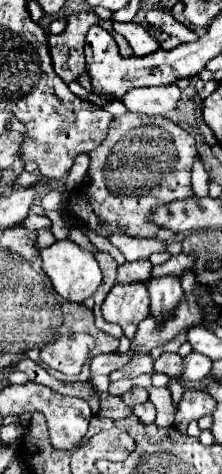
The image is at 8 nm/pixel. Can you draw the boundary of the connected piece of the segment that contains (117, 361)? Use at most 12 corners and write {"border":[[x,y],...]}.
{"border":[[132,349],[124,355],[94,355],[90,377],[110,375],[126,365]]}

